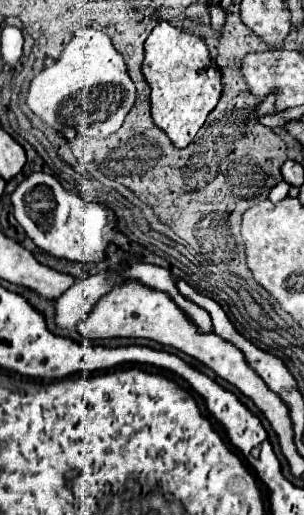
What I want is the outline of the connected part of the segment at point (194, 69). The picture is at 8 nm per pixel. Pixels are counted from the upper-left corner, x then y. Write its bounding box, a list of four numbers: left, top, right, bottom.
[142,21,222,149]

